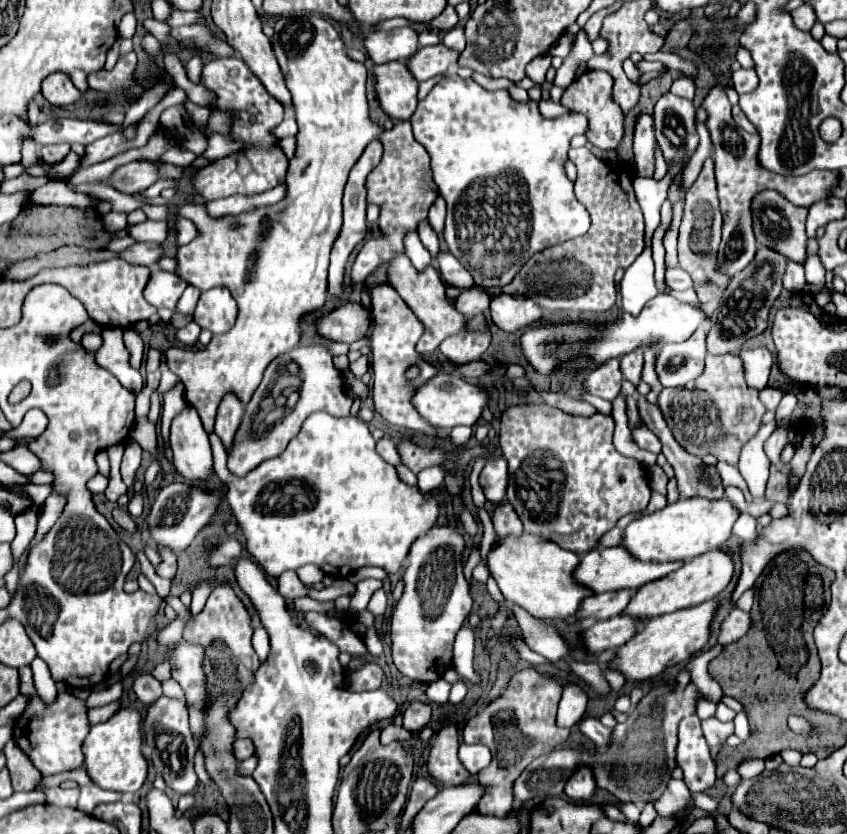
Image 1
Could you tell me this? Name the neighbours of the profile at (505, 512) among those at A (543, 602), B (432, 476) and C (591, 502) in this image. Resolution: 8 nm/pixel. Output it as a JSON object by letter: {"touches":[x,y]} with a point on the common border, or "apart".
{"A":{"touches":[510,534]},"B":"apart","C":{"touches":[516,513]}}

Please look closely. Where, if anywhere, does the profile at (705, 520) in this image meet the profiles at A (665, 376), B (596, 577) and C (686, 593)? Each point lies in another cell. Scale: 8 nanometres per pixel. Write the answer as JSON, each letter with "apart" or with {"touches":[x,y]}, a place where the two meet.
{"A":"apart","B":{"touches":[649,560]},"C":{"touches":[703,553]}}

